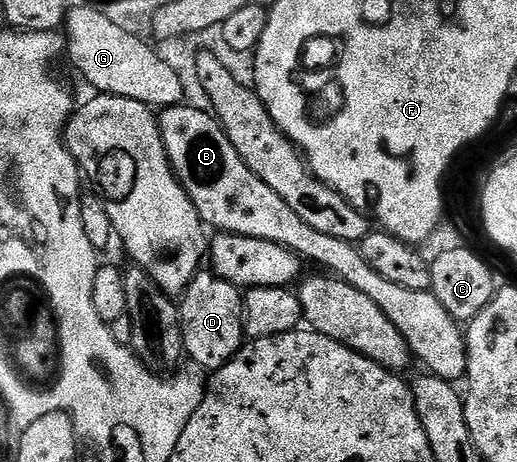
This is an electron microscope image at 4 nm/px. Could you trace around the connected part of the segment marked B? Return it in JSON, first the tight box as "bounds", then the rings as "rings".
{"bounds":[158,103,468,383],"rings":[[[181,103],[165,108],[159,114],[158,120],[168,161],[182,183],[186,195],[190,195],[205,226],[212,228],[213,225],[213,230],[221,233],[237,233],[278,243],[291,253],[298,254],[305,262],[313,261],[314,264],[321,265],[324,268],[321,270],[337,277],[339,281],[350,283],[354,291],[362,291],[362,295],[367,295],[373,303],[378,303],[378,311],[382,311],[382,315],[386,315],[386,319],[390,319],[390,323],[398,327],[413,358],[417,362],[420,360],[424,364],[423,368],[433,377],[441,377],[444,381],[456,383],[459,382],[459,377],[461,380],[465,376],[468,368],[465,330],[461,322],[455,321],[450,311],[446,311],[446,307],[438,303],[431,291],[410,291],[406,287],[398,287],[398,283],[389,283],[387,279],[382,279],[382,275],[378,275],[378,271],[374,271],[374,267],[370,267],[370,263],[366,263],[366,259],[362,259],[359,248],[353,242],[333,239],[331,235],[325,235],[323,231],[317,231],[307,223],[302,223],[302,219],[298,219],[298,215],[294,215],[294,211],[290,211],[290,207],[286,207],[286,203],[282,203],[282,199],[278,199],[278,195],[274,195],[274,191],[270,191],[270,187],[266,187],[266,183],[262,183],[262,179],[258,179],[258,175],[254,175],[254,171],[250,171],[246,163],[242,163],[242,155],[234,151],[234,143],[226,139],[223,127],[211,112],[203,113],[200,109],[191,109],[188,103]]]}

